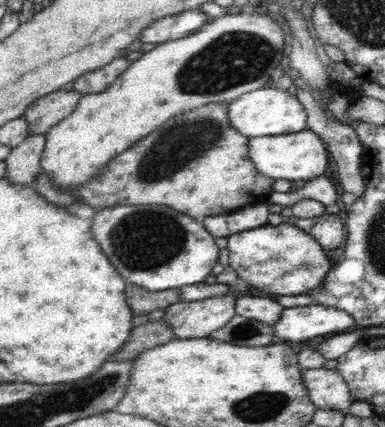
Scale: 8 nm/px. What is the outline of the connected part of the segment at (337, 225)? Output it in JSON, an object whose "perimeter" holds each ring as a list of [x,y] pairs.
{"perimeter":[[[325,212],[313,218],[291,216],[285,221],[316,238],[325,250],[336,249],[346,240],[343,234],[343,220],[339,215]]]}

